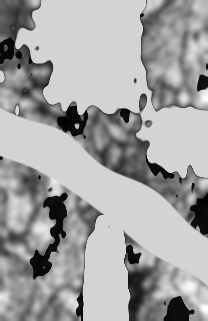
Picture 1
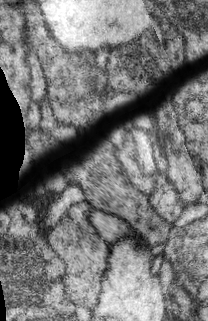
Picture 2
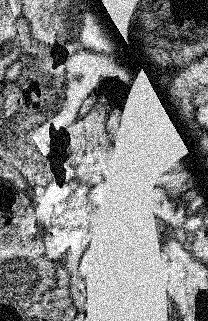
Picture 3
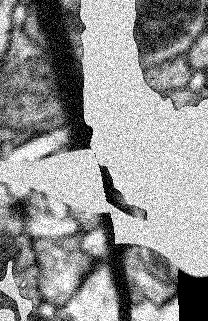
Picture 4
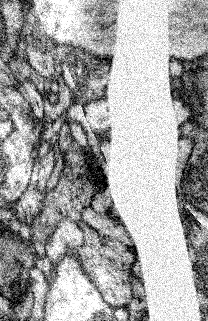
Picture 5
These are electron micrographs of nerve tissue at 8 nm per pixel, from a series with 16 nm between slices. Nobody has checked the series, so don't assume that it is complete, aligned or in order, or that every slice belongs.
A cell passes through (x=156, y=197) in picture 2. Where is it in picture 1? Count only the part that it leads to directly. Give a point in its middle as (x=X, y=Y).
(x=43, y=231)

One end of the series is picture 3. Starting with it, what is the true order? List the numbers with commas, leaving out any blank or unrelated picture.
3, 4, 5, 1, 2

